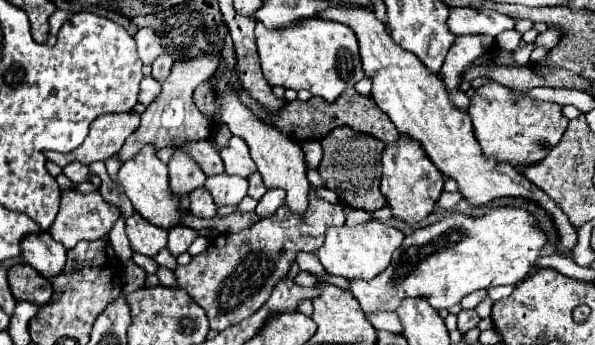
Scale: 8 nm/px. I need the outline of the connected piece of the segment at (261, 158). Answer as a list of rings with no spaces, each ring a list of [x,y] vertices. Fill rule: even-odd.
[[[230,34],[225,37],[224,49],[222,51],[224,61],[226,61],[226,73],[220,79],[214,79],[216,91],[220,95],[220,113],[216,115],[221,123],[228,123],[230,131],[244,139],[250,147],[250,155],[258,167],[258,173],[264,179],[266,187],[278,187],[286,191],[286,205],[292,213],[304,215],[308,209],[308,193],[310,193],[310,183],[306,179],[306,161],[304,161],[304,151],[294,139],[286,139],[280,131],[274,131],[272,127],[266,127],[248,107],[242,107],[242,103],[235,91],[228,87],[228,81],[232,78],[232,69],[236,64],[234,46]]]

